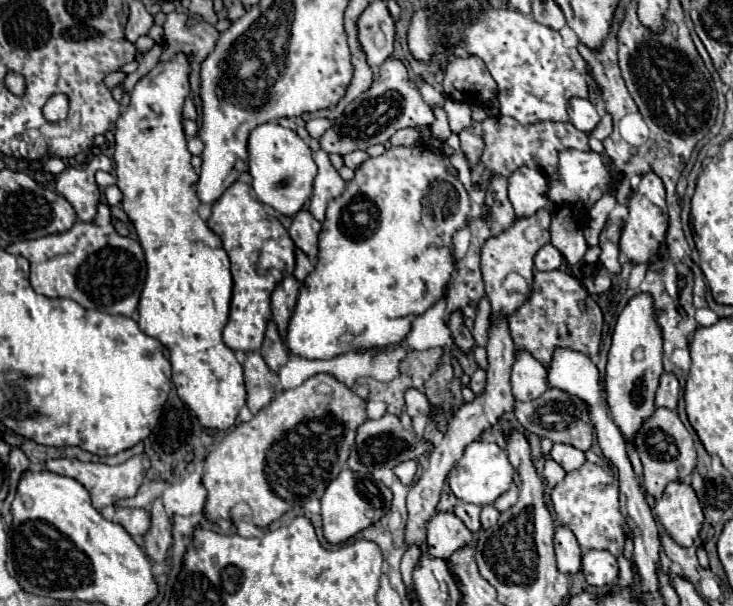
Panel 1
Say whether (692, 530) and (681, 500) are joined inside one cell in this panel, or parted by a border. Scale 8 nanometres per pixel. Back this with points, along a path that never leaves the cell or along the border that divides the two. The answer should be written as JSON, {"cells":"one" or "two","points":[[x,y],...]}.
{"cells":"one","points":[[686,515]]}

